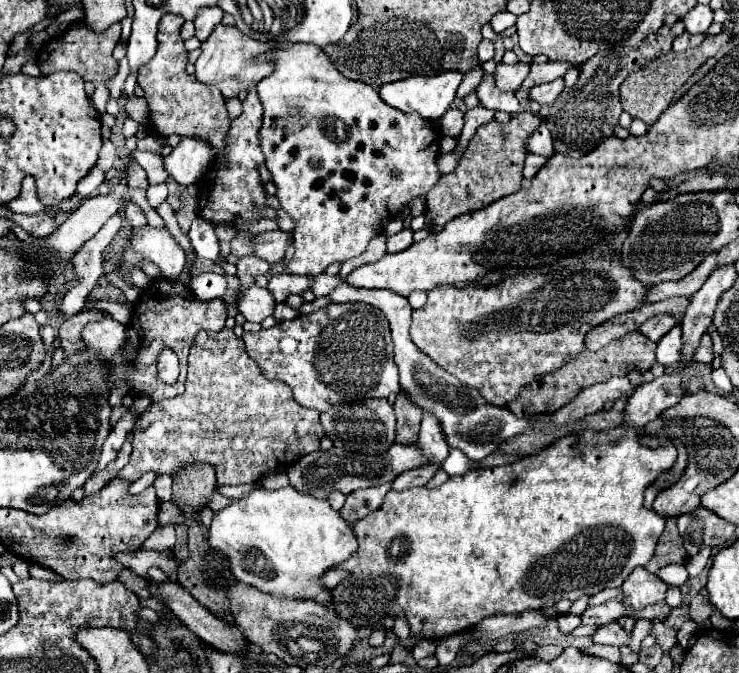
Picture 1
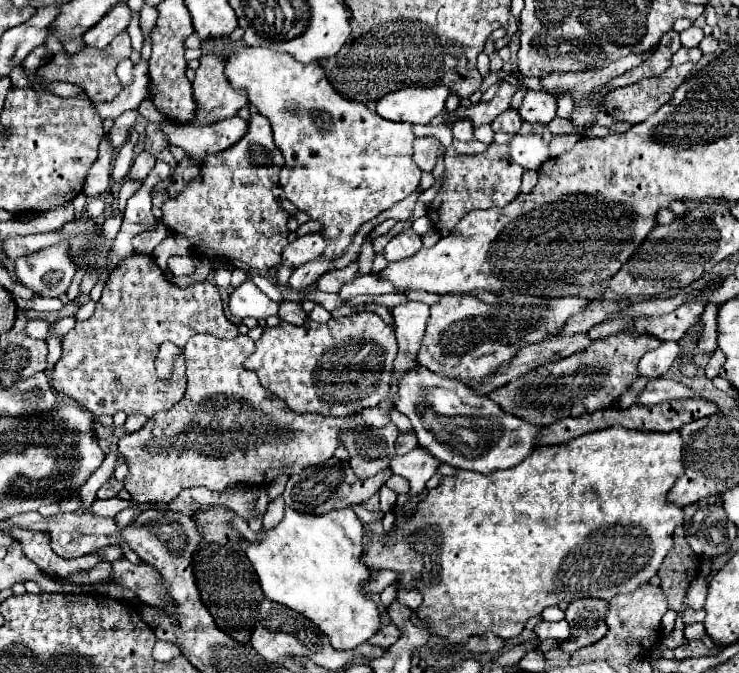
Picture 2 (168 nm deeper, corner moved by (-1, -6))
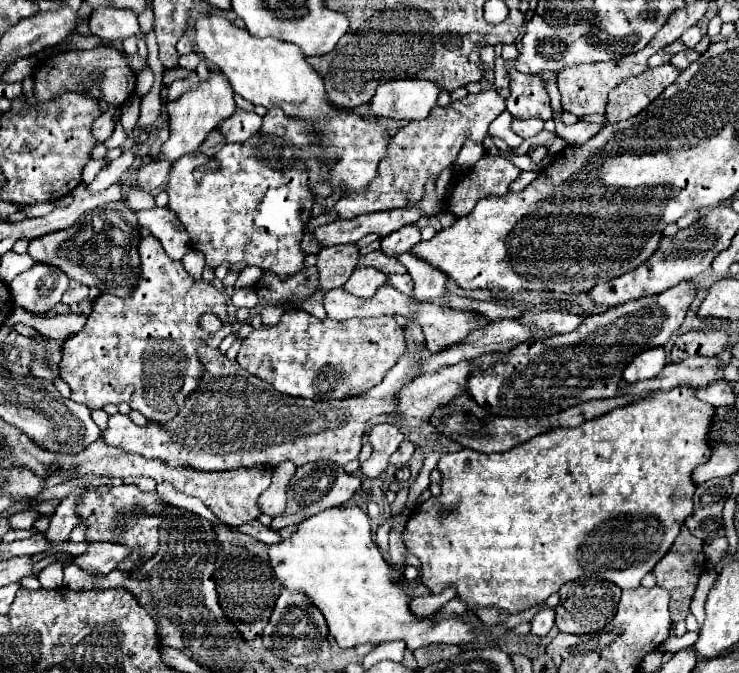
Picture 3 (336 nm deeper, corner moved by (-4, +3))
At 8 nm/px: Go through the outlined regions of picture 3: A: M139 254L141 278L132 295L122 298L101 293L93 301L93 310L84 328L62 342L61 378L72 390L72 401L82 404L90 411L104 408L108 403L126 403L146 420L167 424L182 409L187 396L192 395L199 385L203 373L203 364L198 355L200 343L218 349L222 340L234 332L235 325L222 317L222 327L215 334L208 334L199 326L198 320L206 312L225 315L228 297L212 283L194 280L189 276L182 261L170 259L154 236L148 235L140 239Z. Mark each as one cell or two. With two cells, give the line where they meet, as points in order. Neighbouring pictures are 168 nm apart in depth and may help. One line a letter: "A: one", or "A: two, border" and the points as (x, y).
A: one

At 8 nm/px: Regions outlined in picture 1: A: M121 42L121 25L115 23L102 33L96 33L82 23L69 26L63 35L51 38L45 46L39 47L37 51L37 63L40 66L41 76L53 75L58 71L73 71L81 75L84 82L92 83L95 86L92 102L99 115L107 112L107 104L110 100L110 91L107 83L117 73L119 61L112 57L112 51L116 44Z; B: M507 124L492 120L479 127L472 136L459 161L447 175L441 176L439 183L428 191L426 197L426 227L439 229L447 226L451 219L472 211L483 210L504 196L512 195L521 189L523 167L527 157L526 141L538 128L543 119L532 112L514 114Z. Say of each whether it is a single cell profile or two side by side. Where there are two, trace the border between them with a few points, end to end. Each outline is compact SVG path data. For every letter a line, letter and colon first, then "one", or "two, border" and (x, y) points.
A: one
B: one

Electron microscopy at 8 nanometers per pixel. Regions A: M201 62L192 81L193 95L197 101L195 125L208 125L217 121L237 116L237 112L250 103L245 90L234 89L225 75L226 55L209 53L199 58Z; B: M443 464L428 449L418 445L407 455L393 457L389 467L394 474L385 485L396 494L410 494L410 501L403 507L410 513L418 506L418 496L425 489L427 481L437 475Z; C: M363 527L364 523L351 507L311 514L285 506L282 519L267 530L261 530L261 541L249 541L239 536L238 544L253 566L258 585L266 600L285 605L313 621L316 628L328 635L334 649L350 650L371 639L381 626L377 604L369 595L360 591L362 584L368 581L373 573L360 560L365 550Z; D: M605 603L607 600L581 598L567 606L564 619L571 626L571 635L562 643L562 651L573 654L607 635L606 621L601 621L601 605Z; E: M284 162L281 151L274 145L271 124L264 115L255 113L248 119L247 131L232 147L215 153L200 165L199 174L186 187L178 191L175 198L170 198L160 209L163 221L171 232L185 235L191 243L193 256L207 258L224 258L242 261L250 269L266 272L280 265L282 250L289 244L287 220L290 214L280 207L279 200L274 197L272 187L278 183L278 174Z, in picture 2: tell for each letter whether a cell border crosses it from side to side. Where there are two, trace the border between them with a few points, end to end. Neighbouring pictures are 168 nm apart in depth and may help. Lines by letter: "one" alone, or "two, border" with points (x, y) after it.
A: one
B: two, border (394, 474), (400, 474), (409, 483), (409, 493)
C: one
D: one
E: one

